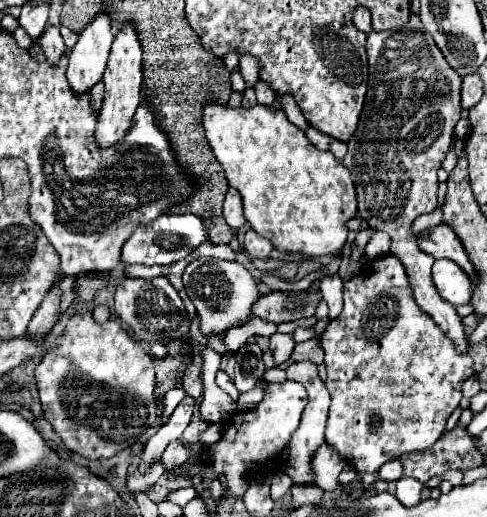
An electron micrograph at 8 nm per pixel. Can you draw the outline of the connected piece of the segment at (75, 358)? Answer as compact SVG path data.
M91 307L79 309L69 319L55 347L47 351L43 361L35 367L33 377L39 389L43 417L61 435L65 447L85 459L109 459L117 455L119 451L131 447L149 427L159 421L157 403L153 397L155 371L151 355L133 337L129 337L115 319L109 319L103 325L95 323Z

